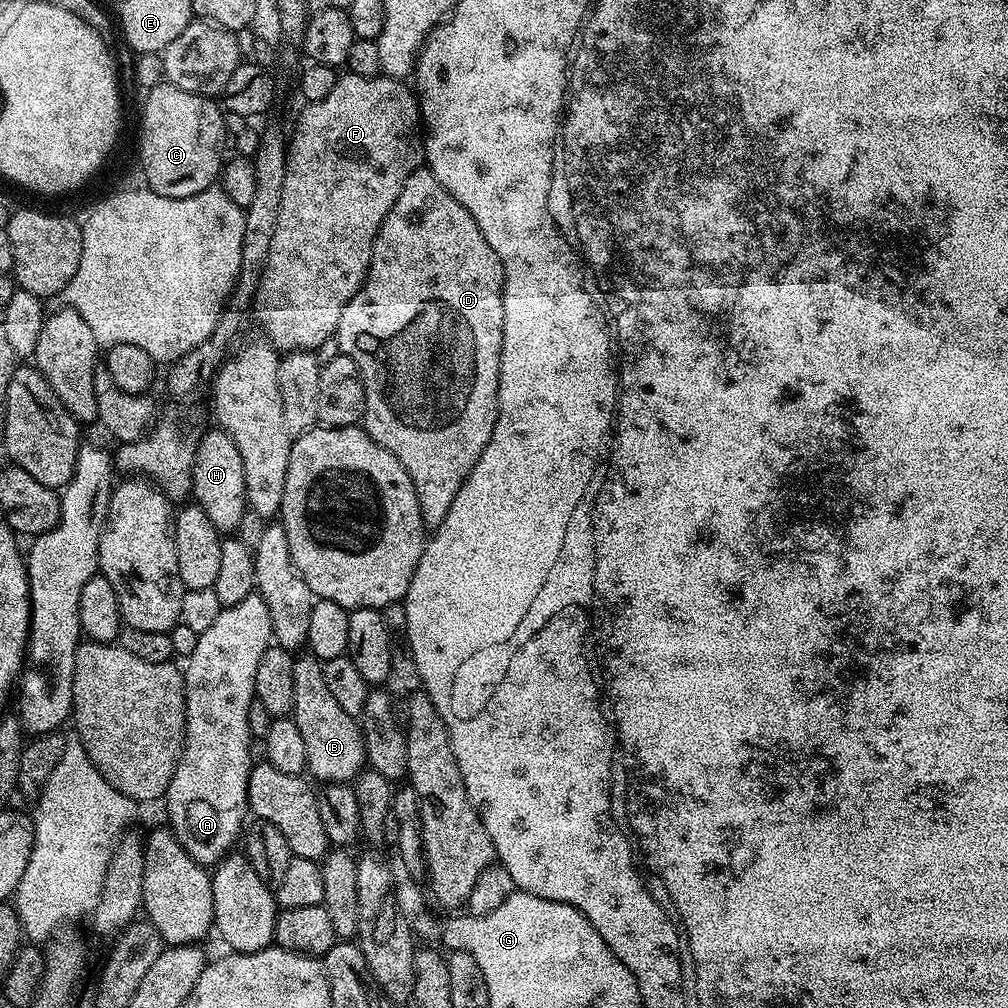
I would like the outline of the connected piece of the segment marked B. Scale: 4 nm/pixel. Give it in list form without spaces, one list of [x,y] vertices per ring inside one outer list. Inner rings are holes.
[[[311,654],[300,655],[292,661],[294,706],[291,719],[296,721],[298,730],[302,730],[302,738],[306,742],[307,775],[313,781],[320,780],[324,784],[347,784],[355,781],[366,768],[364,736],[360,732],[357,717],[346,714],[346,710],[342,710],[342,706],[338,706],[338,702],[330,694],[326,681],[322,679],[321,661]]]

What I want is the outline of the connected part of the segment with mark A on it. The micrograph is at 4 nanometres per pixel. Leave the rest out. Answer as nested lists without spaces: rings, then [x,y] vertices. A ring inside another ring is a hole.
[[[253,594],[234,606],[221,607],[210,630],[200,633],[194,654],[187,657],[188,668],[183,669],[188,725],[184,728],[184,751],[166,793],[167,823],[186,854],[205,866],[229,855],[231,844],[237,843],[246,824],[248,779],[254,763],[250,734],[254,674],[258,674],[258,658],[273,640],[270,610],[259,594]]]

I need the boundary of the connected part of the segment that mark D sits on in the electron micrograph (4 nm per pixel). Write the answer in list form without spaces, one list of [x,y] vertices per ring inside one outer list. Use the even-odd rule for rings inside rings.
[[[422,166],[406,178],[406,186],[402,186],[402,194],[394,202],[390,214],[380,227],[376,241],[372,247],[372,261],[368,267],[368,278],[364,285],[346,302],[346,310],[342,310],[342,318],[338,318],[338,326],[334,337],[339,351],[348,356],[358,366],[360,377],[364,379],[366,390],[366,410],[362,427],[378,446],[390,450],[394,458],[410,474],[410,482],[418,494],[418,502],[422,510],[422,522],[425,529],[434,530],[450,514],[450,502],[454,502],[454,494],[466,482],[470,470],[478,462],[486,442],[490,442],[490,434],[494,434],[494,422],[500,413],[498,406],[498,386],[500,385],[500,351],[502,350],[502,334],[504,333],[504,267],[498,254],[486,242],[482,230],[478,230],[478,222],[450,195],[434,178],[434,174]]]

